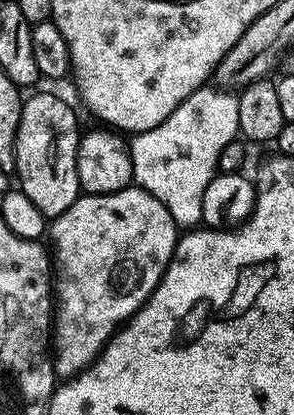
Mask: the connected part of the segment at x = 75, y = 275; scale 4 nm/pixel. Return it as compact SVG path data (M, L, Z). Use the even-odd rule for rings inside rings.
M131 186L112 194L100 194L99 196L79 195L78 200L72 202L72 206L68 206L68 210L64 210L64 214L53 217L49 221L48 241L50 240L51 245L49 244L49 247L52 249L52 300L56 305L52 312L52 359L55 377L73 378L79 372L91 367L94 361L102 355L102 349L109 343L114 333L123 324L127 323L130 317L138 313L138 309L145 304L146 299L151 296L156 290L156 286L162 281L162 275L166 273L168 266L172 262L179 239L180 229L178 223L174 221L172 214L168 214L164 202L160 202L160 198L152 198L152 194L148 194L144 189L137 186Z

